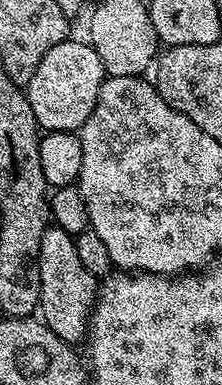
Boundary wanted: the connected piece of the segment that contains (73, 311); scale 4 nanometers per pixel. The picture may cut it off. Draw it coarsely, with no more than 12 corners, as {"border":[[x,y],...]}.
{"border":[[42,235],[38,313],[63,341],[83,342],[98,281],[75,236]]}

